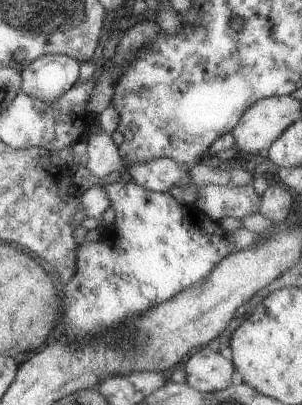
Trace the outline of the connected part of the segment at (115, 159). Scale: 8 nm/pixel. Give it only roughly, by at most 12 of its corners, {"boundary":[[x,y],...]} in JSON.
{"boundary":[[106,132],[88,140],[86,168],[103,178],[124,172],[118,146]]}

